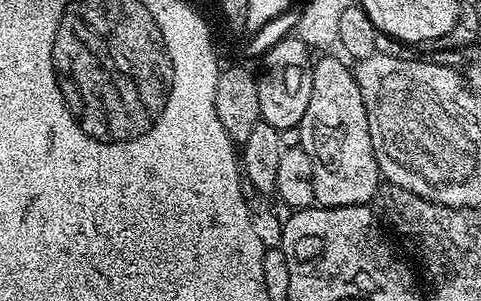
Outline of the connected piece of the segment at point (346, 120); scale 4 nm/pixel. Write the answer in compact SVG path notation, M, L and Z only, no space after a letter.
M335 56L313 64L313 94L297 129L298 143L312 160L316 205L324 208L367 206L380 191L381 173L369 138L369 122L354 71Z

